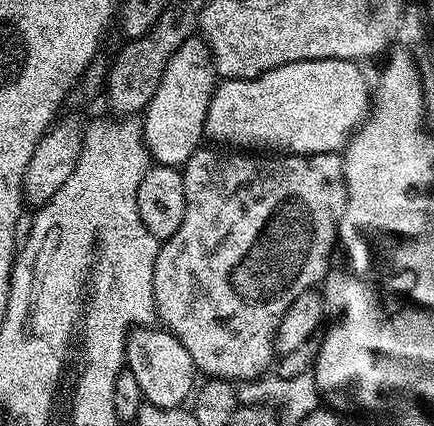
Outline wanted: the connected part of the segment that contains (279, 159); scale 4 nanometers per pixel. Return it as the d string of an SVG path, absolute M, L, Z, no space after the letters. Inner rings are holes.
M198 147L195 152L189 156L183 166L181 178L183 179L183 187L185 188L185 210L183 211L183 223L179 223L179 231L175 231L175 235L171 235L166 241L160 242L157 258L155 259L155 271L153 272L153 298L155 299L155 307L157 308L157 321L169 332L177 337L179 343L183 343L183 347L190 352L191 359L194 361L194 367L198 374L204 375L206 378L218 377L230 383L240 383L242 381L251 381L254 377L262 376L266 372L265 369L274 364L275 350L273 347L273 336L279 325L279 319L287 311L287 307L291 307L291 303L299 295L303 295L309 289L320 286L325 280L325 274L331 268L331 260L329 256L334 256L335 246L337 245L337 228L341 222L343 211L347 207L347 187L345 186L345 173L343 172L342 154L336 153L290 153L288 155L246 155L241 151L221 151L225 153L216 153L213 149L205 149L206 147Z

